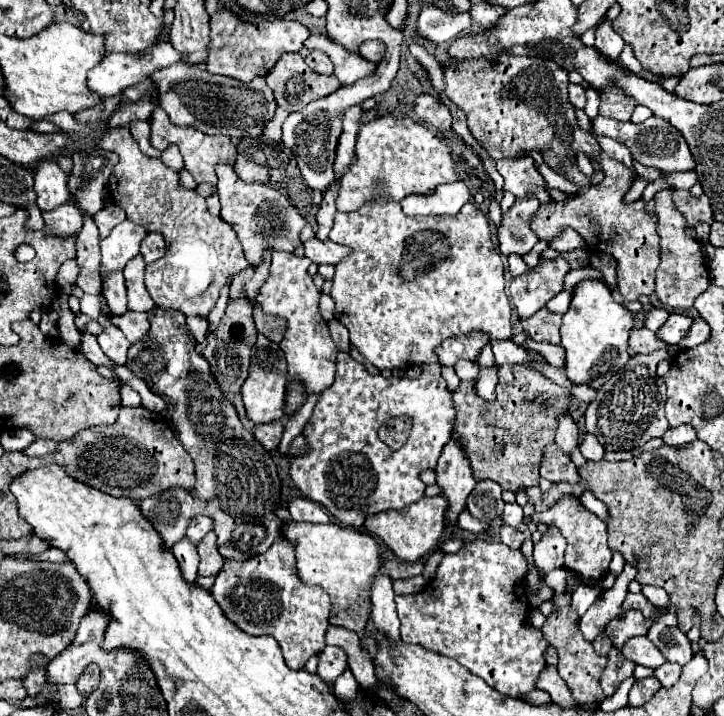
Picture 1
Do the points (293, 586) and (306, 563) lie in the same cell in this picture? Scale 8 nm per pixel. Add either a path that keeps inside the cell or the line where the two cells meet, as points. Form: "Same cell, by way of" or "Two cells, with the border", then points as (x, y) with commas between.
Two cells, with the border (283, 537), (287, 538), (295, 546), (297, 571), (303, 583), (306, 583), (308, 586), (321, 586), (329, 594), (331, 602), (329, 623)

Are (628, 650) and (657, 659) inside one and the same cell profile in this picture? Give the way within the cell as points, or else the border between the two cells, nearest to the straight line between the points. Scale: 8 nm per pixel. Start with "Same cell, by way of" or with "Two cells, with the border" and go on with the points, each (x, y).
Same cell, by way of (642, 658)

